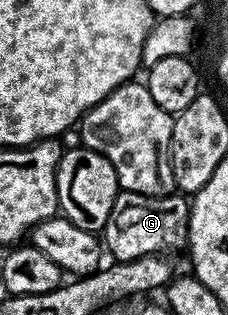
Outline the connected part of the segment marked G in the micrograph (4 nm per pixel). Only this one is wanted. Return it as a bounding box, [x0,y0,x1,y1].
[102,190,190,261]

